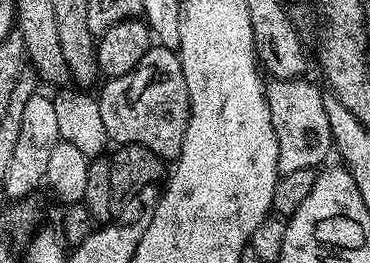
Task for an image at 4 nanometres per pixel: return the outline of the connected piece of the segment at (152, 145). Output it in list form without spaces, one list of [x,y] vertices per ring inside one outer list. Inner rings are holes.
[[[159,43],[142,55],[142,63],[121,77],[110,77],[99,86],[98,102],[109,142],[141,145],[161,159],[179,158],[190,119],[190,99],[177,50]]]

